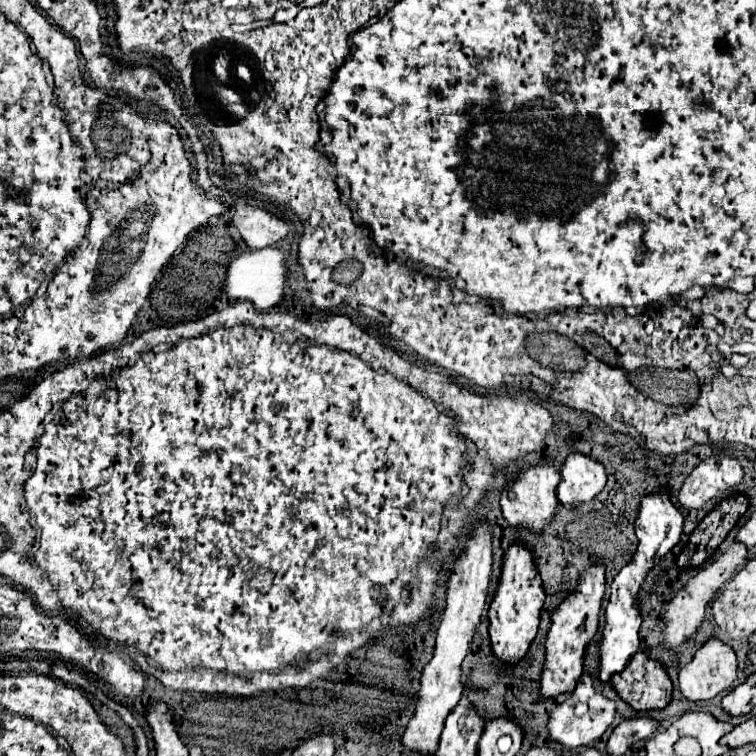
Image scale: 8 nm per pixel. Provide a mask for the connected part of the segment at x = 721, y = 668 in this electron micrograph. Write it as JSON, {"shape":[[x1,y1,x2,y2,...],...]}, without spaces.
{"shape":[[709,638,679,672,679,688,687,700,711,700,737,678,737,656,731,646]]}

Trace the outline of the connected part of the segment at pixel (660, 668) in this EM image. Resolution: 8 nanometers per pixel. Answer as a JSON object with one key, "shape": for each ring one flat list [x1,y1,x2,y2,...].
{"shape":[[649,648,639,650,625,670,611,678,611,684,635,710,665,708,671,702,673,682,667,668,657,658,649,658]]}

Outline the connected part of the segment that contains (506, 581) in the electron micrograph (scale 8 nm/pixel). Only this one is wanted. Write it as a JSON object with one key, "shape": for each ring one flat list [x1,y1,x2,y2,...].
{"shape":[[511,546,505,552,503,560,503,574,499,580,497,594,489,608,489,636,493,652,499,660,513,664,521,660,537,634,539,628,539,614,545,602,545,592,541,586,541,578,533,564,531,554,523,546]]}

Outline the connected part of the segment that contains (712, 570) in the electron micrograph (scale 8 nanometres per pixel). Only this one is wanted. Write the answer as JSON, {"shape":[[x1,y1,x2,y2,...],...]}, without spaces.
{"shape":[[731,544,719,558,715,558,713,562,709,562,705,568,701,568,687,584,681,592,675,594,675,598,667,604,665,608,665,644,669,648,675,648,679,646,685,638,689,638,697,626,701,624,703,616,705,616,705,610,707,610,707,604,719,594,719,590,723,588,725,582,729,582,735,574,735,570,741,566,741,562,745,564,747,562,747,548,745,546,739,546,739,544]]}

